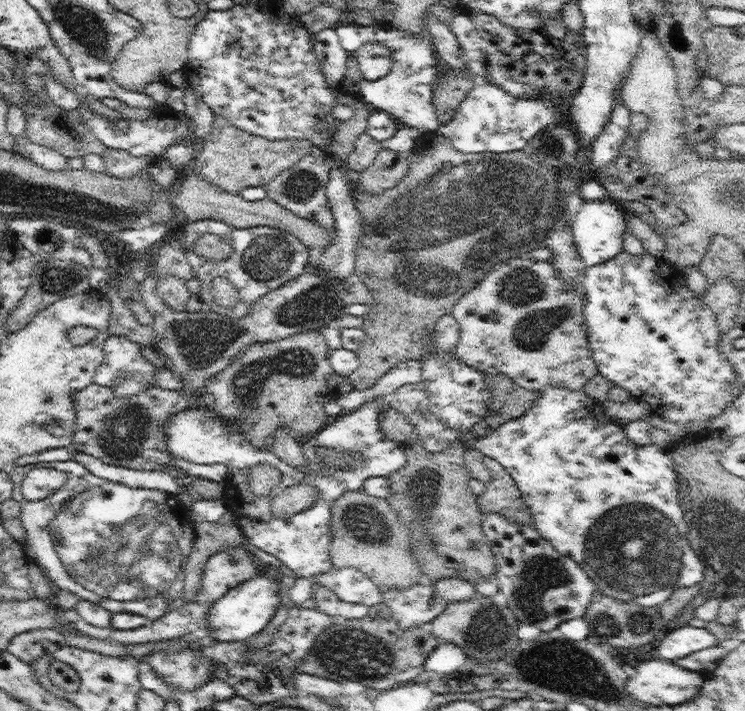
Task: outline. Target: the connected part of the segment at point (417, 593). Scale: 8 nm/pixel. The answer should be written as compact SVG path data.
M426 579L405 589L382 593L382 600L391 610L398 627L410 632L432 622L449 605L448 599L434 591L434 583Z

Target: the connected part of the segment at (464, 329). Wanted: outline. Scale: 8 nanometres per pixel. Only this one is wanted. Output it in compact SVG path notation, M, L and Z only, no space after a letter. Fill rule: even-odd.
M526 257L525 259L518 258L511 261L511 265L509 266L499 266L496 264L493 270L490 270L470 293L464 294L452 309L453 313L451 315L456 318L460 327L459 341L455 345L453 352L464 364L468 364L469 367L480 369L487 375L505 374L509 376L518 387L522 387L526 390L542 391L544 388L547 388L547 386L565 386L570 390L583 390L584 384L593 376L596 376L598 369L592 350L589 347L589 338L583 315L585 294L578 292L578 290L572 290L568 284L564 284L565 282L567 282L567 280L563 279L557 273L557 268L548 261L539 261Z

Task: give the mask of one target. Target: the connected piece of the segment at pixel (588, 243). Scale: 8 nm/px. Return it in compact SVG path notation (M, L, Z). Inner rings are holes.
M580 201L572 215L570 228L578 256L586 263L587 268L602 264L605 260L618 256L623 251L624 231L627 228L629 213L619 202Z

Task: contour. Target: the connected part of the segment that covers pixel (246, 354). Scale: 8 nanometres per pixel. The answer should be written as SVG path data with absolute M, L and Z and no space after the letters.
M311 330L268 343L251 344L248 350L243 350L239 356L235 356L222 372L207 380L204 392L215 396L213 412L230 424L234 431L244 433L252 446L264 450L271 448L274 433L283 426L288 426L296 441L304 444L331 422L332 419L324 410L323 404L336 400L330 396L333 389L327 383L327 378L333 373L324 335L319 330Z

